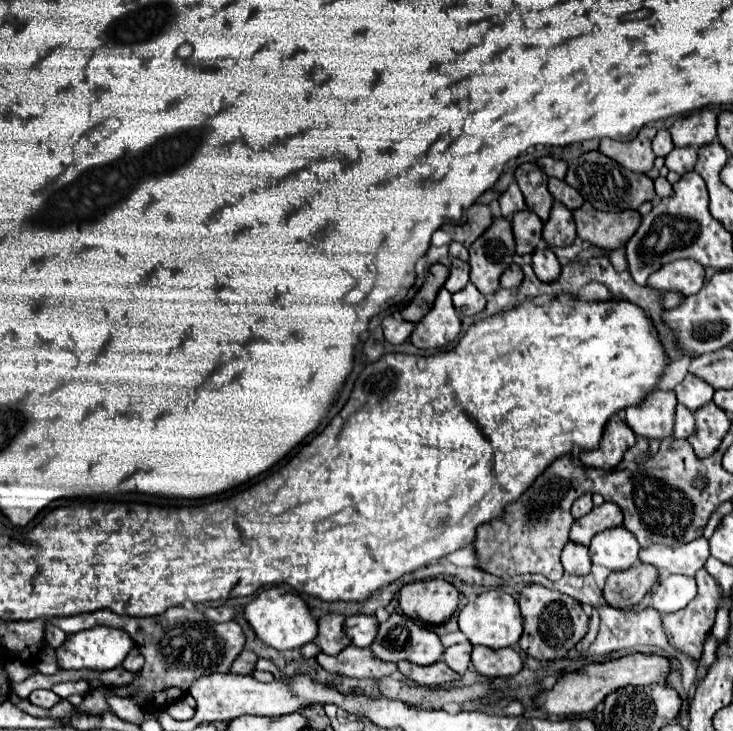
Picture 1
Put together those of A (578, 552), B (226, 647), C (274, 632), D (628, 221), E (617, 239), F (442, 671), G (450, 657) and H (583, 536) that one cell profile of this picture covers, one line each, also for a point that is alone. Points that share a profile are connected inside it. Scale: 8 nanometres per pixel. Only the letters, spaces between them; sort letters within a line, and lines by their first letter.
A
B
C
D E
F
G
H

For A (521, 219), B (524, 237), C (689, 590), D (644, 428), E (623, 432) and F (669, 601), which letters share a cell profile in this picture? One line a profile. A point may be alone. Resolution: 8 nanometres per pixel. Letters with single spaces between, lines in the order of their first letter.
A B
C F
D
E

